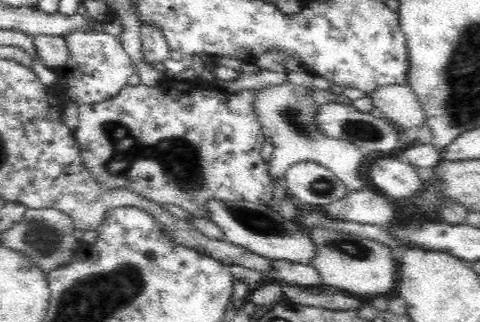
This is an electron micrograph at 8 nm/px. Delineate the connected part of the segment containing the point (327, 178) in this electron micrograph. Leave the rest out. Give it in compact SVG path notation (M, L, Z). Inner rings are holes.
M297 162L283 176L283 185L310 205L325 205L344 198L349 188L325 166L317 162Z

